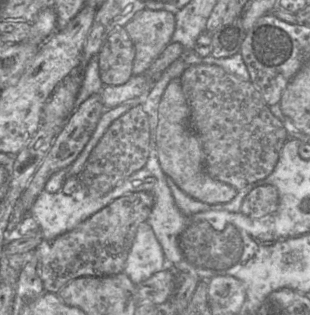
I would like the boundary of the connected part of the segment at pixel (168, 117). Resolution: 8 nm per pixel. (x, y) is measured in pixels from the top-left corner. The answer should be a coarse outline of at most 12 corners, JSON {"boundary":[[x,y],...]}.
{"boundary":[[179,78],[158,105],[156,147],[163,172],[206,204],[238,190],[204,169]]}

